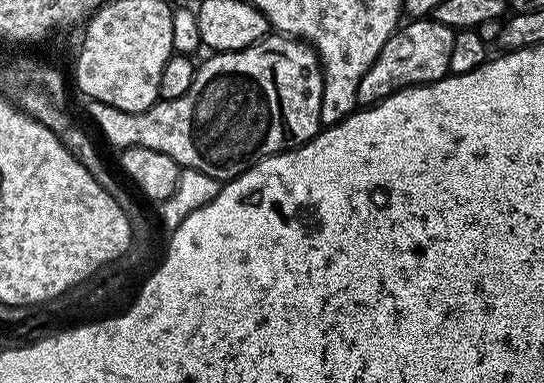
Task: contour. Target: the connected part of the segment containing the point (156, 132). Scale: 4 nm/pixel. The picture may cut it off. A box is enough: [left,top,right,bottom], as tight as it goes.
[87,36,323,180]

